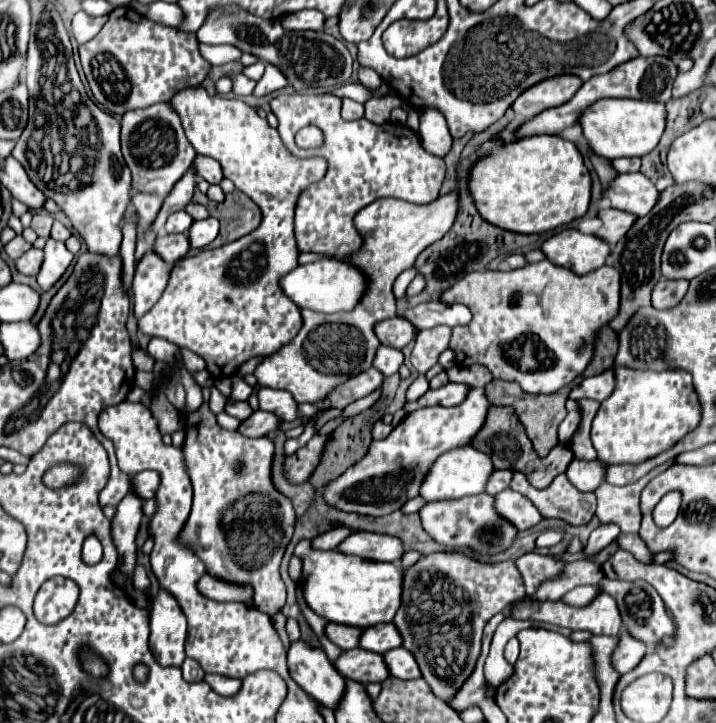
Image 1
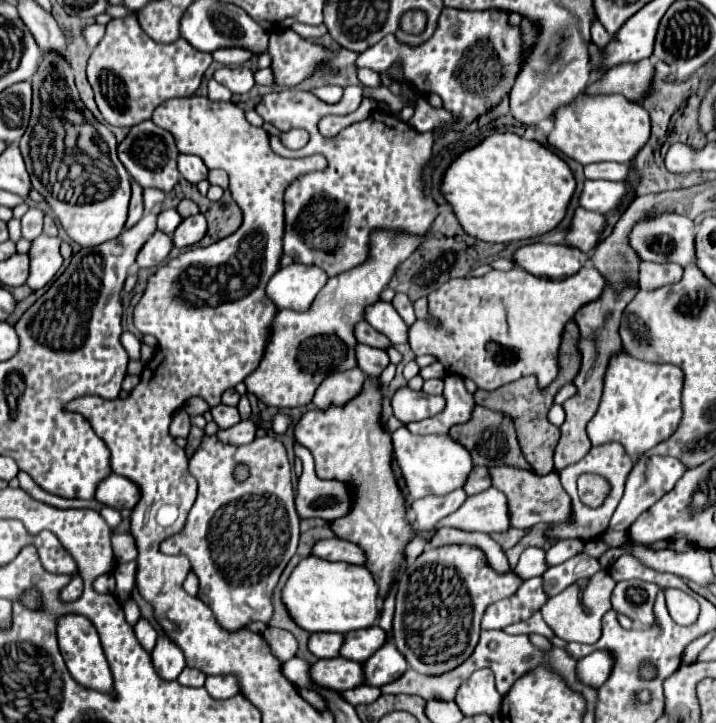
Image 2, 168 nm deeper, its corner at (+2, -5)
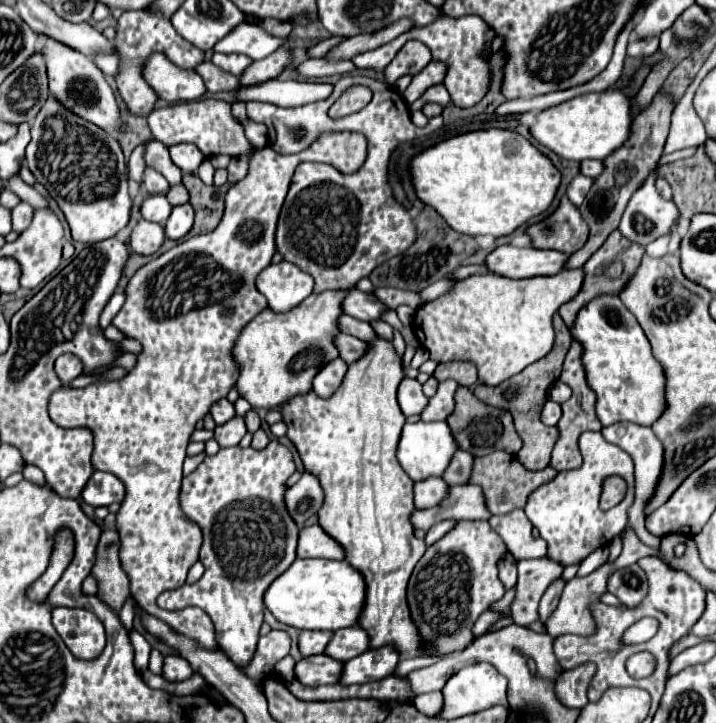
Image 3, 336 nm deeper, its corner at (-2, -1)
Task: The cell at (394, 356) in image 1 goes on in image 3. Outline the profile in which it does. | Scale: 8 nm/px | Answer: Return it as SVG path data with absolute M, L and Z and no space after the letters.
M340 333L336 337L336 345L338 345L338 351L340 351L340 357L350 365L354 361L358 361L360 357L364 357L370 349L370 343L366 341L360 341L358 337L352 337L352 335L346 335L346 333Z

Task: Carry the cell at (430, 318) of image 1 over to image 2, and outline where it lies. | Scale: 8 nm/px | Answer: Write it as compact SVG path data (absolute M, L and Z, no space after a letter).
M376 301L376 305L368 305L364 309L364 319L382 335L386 335L392 345L406 343L408 339L408 327L402 321L402 317L396 313L392 303L386 301Z

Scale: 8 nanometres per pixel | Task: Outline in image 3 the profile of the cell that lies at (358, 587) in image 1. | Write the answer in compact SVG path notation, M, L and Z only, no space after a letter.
M296 559L294 565L288 569L288 573L284 573L282 577L278 577L274 581L274 585L270 585L270 589L264 595L264 605L266 609L272 611L272 615L292 627L298 629L318 629L318 631L338 631L344 627L352 627L358 623L360 613L364 609L364 601L366 601L366 581L362 577L362 573L358 573L358 569L354 569L350 563L346 561L328 561L328 559Z

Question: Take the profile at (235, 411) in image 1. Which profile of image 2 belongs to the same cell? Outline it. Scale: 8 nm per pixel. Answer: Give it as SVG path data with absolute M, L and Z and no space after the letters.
M216 405L210 409L212 417L214 417L214 423L220 427L220 429L228 429L236 423L240 423L240 415L238 415L238 409L236 407L228 407L228 405Z

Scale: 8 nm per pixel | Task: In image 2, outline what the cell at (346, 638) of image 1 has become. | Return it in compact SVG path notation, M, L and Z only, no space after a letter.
M314 633L310 635L308 641L308 651L316 655L318 659L322 657L338 657L338 651L342 647L342 635L340 633Z

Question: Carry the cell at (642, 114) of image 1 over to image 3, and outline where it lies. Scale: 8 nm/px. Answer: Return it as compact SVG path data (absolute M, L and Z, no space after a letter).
M608 89L602 93L574 97L542 111L536 123L530 127L530 133L542 145L546 145L550 151L558 153L564 159L606 159L630 139L632 121L632 97L628 97L622 89Z

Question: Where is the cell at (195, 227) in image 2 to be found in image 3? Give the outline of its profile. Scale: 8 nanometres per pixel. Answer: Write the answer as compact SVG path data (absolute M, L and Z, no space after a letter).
M190 203L178 205L178 207L172 209L172 215L164 225L166 237L178 241L192 229L192 225L194 225L194 209L192 209L192 205Z

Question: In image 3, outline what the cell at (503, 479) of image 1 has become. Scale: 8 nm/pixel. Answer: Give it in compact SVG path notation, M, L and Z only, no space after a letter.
M458 451L454 455L454 461L450 463L450 469L446 471L444 481L448 481L450 485L466 485L466 483L470 483L472 465L474 465L474 457L470 453L466 453L466 451Z

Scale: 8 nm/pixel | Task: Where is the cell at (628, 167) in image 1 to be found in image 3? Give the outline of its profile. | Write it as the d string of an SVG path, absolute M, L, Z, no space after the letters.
M582 161L580 163L580 171L584 173L584 175L588 175L588 177L598 177L598 173L602 173L604 171L604 161Z

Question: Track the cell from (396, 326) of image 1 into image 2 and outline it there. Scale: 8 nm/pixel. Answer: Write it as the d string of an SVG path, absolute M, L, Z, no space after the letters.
M358 321L358 325L354 325L354 337L358 343L378 347L378 349L386 349L390 345L390 341L382 333L378 333L374 327L370 327L366 321Z

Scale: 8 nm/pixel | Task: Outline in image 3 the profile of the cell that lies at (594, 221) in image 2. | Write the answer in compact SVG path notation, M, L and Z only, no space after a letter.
M562 197L560 207L548 219L528 227L526 233L538 249L556 249L572 255L584 247L588 239L588 225L578 207L572 205L568 197Z

